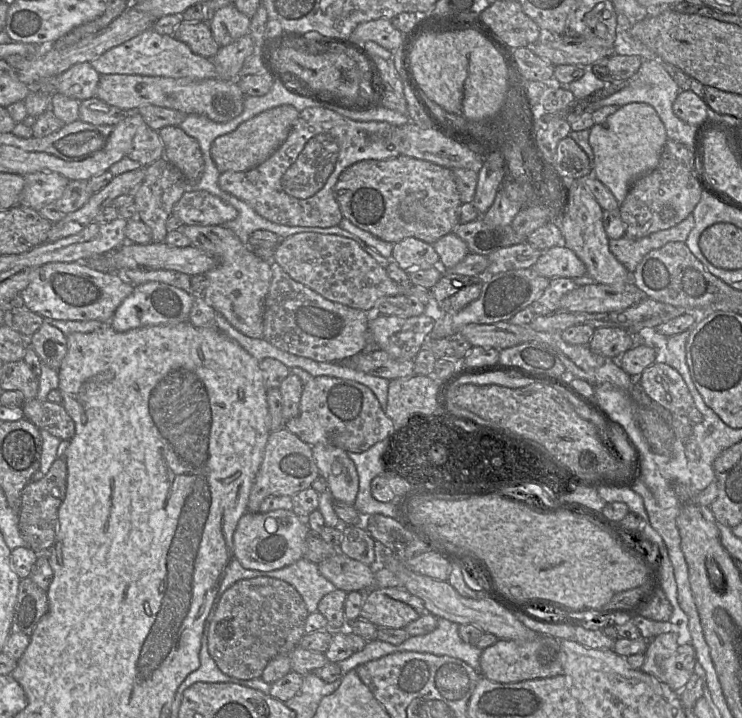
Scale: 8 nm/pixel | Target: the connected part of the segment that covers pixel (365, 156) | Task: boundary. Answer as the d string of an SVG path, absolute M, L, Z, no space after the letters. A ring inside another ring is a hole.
M308 107L300 111L299 117L291 129L287 139L283 144L263 163L243 172L226 171L222 172L219 177L219 187L237 197L238 199L250 205L260 216L276 224L285 226L300 226L300 227L320 227L329 228L339 225L343 216L340 207L333 196L333 187L337 183L340 174L351 165L363 160L387 160L401 155L402 128L394 126L387 122L361 122L349 119L330 109L324 107Z

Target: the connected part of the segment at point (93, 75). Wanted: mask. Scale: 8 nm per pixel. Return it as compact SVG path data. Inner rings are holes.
M89 62L75 64L58 76L55 91L81 102L96 96L100 76Z

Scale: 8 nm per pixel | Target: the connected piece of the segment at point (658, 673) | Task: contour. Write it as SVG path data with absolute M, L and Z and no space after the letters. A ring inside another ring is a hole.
M673 631L659 632L644 653L641 670L679 693L695 672L696 655L691 644L683 642Z

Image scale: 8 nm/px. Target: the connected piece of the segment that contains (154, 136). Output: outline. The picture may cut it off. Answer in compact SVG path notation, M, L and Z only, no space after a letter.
M141 125L134 138L133 145L126 157L139 162L142 166L164 158L164 144L158 131L154 131L148 125Z

